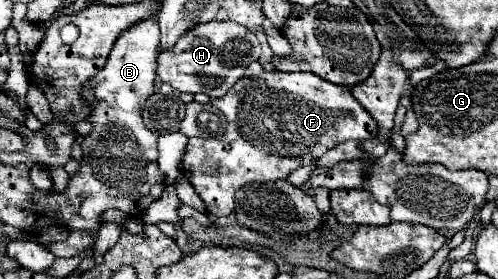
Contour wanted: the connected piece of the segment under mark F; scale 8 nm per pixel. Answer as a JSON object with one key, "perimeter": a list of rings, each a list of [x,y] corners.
{"perimeter":[[[274,69],[264,71],[258,77],[242,77],[240,81],[236,81],[230,93],[220,99],[212,99],[210,103],[224,113],[228,127],[218,139],[190,139],[182,159],[182,173],[192,183],[196,193],[206,203],[210,215],[214,217],[228,217],[234,211],[234,195],[246,183],[286,179],[290,171],[298,169],[300,165],[310,165],[338,143],[352,139],[366,141],[376,135],[374,119],[366,113],[366,109],[362,109],[362,105],[358,105],[358,101],[346,87],[334,85],[330,81],[324,81],[322,77],[302,71],[284,73]]]}

